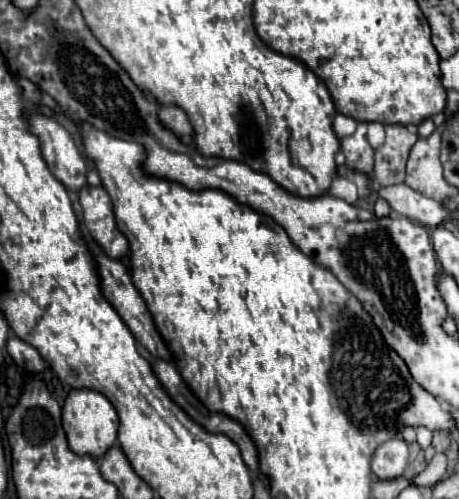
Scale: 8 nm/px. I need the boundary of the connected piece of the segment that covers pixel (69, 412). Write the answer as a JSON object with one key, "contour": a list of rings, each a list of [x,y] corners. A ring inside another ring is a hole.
{"contour":[[[73,389],[63,405],[63,429],[67,433],[67,443],[69,449],[73,449],[73,453],[99,459],[117,441],[119,417],[115,407],[103,393],[91,389]]]}

